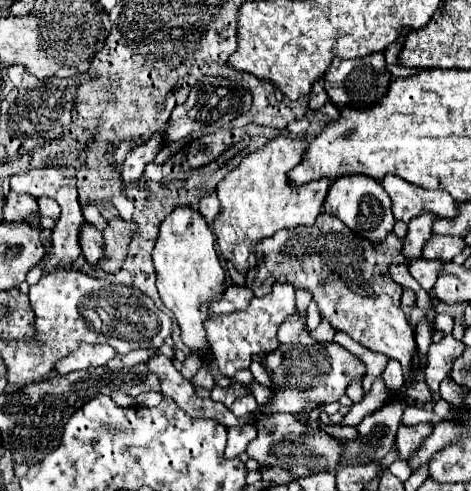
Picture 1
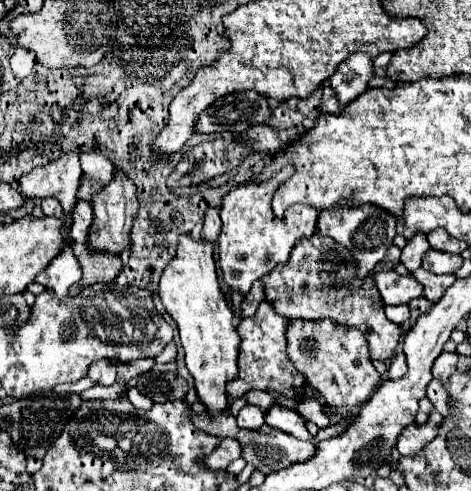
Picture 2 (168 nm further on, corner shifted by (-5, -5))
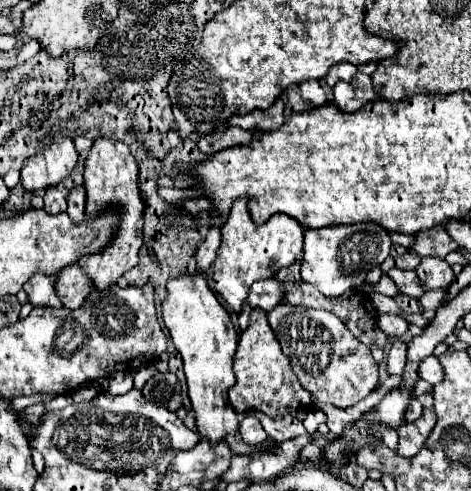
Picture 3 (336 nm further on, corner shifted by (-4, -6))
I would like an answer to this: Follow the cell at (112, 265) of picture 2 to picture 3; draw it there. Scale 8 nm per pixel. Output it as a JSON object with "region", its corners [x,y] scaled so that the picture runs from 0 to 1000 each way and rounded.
{"region":[[[161,538],[140,542],[140,550],[119,558],[119,599],[132,615],[136,627],[161,631],[174,623],[174,615],[183,611],[183,603],[200,591],[191,582],[191,574],[183,574],[183,562],[174,558],[174,550],[166,550]]]}

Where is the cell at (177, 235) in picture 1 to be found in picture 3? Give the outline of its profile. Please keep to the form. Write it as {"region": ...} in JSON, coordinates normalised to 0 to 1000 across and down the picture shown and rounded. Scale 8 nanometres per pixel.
{"region":[[[386,558],[386,566],[361,566],[357,603],[344,623],[344,652],[391,733],[399,807],[416,843],[412,851],[420,880],[450,904],[476,900],[484,884],[501,884],[505,876],[501,843],[488,835],[488,815],[480,802],[484,790],[501,778],[493,729],[505,709],[505,680],[488,656],[484,635],[442,587],[433,558]]]}

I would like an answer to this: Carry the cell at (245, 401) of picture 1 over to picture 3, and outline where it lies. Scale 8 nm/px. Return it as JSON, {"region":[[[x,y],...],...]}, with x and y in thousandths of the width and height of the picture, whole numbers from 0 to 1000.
{"region":[[[522,843],[514,851],[514,859],[510,859],[510,888],[514,888],[518,904],[531,904],[531,908],[556,908],[569,896],[569,884],[552,868],[548,851],[535,847],[535,843]]]}

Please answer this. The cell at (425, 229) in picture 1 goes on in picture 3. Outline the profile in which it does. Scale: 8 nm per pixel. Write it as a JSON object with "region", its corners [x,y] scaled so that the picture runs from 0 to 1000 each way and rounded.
{"region":[[[862,513],[862,517],[854,517],[854,521],[841,525],[841,542],[854,546],[854,550],[879,550],[887,538],[892,538],[892,525],[879,521],[879,517],[870,517],[870,513]]]}

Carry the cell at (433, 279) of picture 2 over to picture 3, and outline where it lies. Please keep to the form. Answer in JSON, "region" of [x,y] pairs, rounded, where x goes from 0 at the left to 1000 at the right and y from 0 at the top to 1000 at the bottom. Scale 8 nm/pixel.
{"region":[[[828,546],[820,554],[820,562],[828,562],[837,570],[837,578],[845,582],[845,591],[870,607],[892,607],[900,599],[883,554],[866,554],[866,550],[849,550],[849,546]]]}

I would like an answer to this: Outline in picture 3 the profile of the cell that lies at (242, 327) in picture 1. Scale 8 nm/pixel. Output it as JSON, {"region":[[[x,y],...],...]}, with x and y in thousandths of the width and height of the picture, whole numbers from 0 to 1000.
{"region":[[[539,627],[531,640],[531,664],[510,680],[505,713],[497,725],[497,762],[501,782],[488,790],[484,811],[497,839],[522,843],[531,835],[561,839],[573,851],[586,847],[624,847],[628,855],[645,855],[654,835],[662,831],[658,798],[641,790],[628,762],[616,749],[611,729],[599,721],[590,692],[582,692],[582,676],[565,656],[565,635]]]}

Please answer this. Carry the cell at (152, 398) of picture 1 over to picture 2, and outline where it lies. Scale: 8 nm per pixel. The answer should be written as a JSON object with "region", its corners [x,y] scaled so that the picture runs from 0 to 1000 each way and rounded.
{"region":[[[278,788],[278,792],[270,796],[270,809],[274,809],[274,817],[282,821],[282,829],[295,829],[295,833],[321,833],[321,829],[325,829],[325,817],[310,804],[299,804],[287,788]]]}

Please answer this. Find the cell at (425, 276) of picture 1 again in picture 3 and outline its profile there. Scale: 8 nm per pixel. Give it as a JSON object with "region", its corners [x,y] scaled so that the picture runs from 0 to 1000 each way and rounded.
{"region":[[[811,558],[807,574],[794,582],[794,591],[807,595],[807,599],[815,599],[815,603],[841,603],[845,599],[845,587],[832,578],[832,570],[820,558]]]}

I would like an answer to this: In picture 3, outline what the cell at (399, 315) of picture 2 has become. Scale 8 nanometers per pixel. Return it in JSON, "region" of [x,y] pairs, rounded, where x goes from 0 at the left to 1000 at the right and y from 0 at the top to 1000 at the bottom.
{"region":[[[811,640],[803,644],[803,668],[815,672],[815,680],[824,680],[828,688],[845,688],[866,672],[866,660],[841,640]]]}

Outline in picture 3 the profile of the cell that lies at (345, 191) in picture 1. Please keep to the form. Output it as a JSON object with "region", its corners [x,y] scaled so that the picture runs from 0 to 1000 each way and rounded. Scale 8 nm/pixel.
{"region":[[[752,456],[752,460],[692,460],[684,468],[645,473],[645,517],[637,538],[641,570],[671,582],[692,603],[722,603],[747,587],[764,587],[777,554],[807,542],[828,521],[828,481],[811,460]]]}

